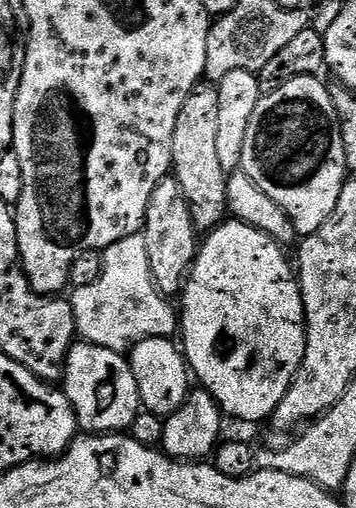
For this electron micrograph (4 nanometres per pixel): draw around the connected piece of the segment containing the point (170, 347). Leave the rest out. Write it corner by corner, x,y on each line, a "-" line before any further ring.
153,337
136,343
134,348
129,350
128,360
132,367
132,375
136,375
142,408
145,410
139,413
138,418
132,423
128,430
129,436
134,437
136,443
144,443
151,447
161,446
166,426
163,419
171,417
180,409
192,392
191,370
186,364
183,350
168,337

